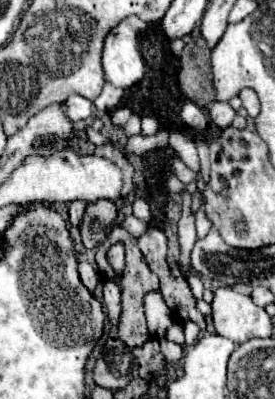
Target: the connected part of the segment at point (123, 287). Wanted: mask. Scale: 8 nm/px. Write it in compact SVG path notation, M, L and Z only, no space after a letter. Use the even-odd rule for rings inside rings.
M112 227L112 231L108 233L106 241L102 245L98 245L98 251L96 251L96 263L98 263L98 271L104 279L114 279L120 287L120 293L122 293L122 315L120 315L120 323L118 323L118 339L122 339L128 347L142 347L148 339L150 339L150 333L148 333L148 327L146 327L146 319L144 319L144 309L142 309L142 297L146 291L150 289L158 289L158 277L146 267L144 259L142 259L142 253L138 251L138 241L122 227ZM114 243L122 243L124 249L126 249L126 265L124 265L124 271L122 273L116 273L108 261L106 261L106 251L114 245Z

